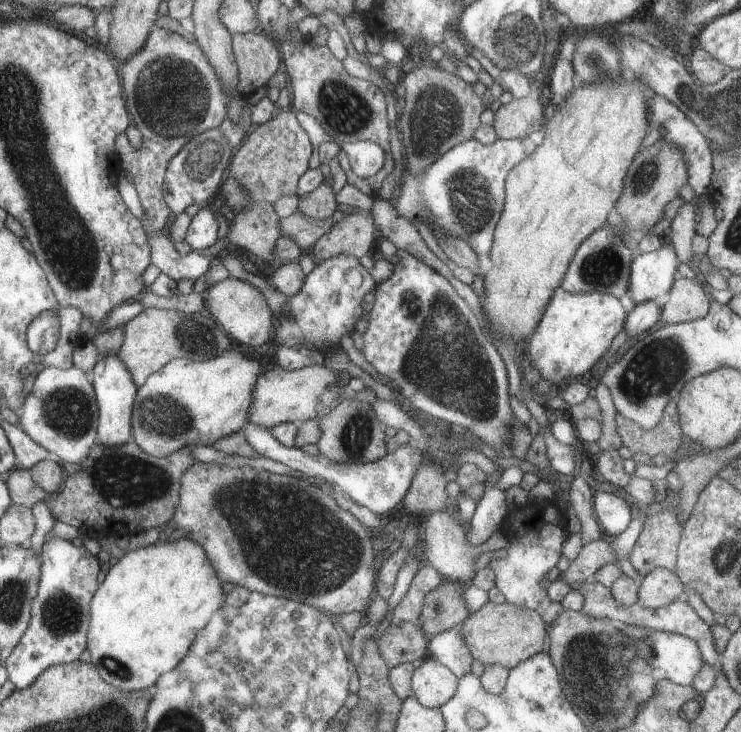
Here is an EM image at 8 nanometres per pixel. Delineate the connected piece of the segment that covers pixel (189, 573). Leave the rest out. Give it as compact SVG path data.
M185 537L173 542L165 541L161 544L149 545L147 547L141 547L133 551L127 551L122 558L119 558L118 562L114 566L110 567L106 574L105 580L102 584L99 584L97 592L91 602L91 622L88 632L88 649L90 651L91 662L97 667L101 673L101 677L109 682L112 686L118 687L120 690L126 692L144 691L150 684L156 682L156 678L172 668L178 666L178 662L186 656L188 648L193 646L195 638L198 636L198 632L210 622L212 614L220 608L222 600L224 600L224 589L222 586L222 578L217 574L217 570L214 568L209 555L200 543L197 543L194 539Z

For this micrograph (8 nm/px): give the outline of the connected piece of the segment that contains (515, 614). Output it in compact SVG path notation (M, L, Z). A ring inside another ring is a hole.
M488 601L463 622L460 630L473 660L480 660L485 665L500 665L508 670L549 648L549 629L544 617L537 611L523 609L509 602L497 604Z

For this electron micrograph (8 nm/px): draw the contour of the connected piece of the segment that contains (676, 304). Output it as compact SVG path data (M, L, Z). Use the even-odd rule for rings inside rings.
M679 277L670 290L668 302L661 308L661 319L669 325L704 318L711 303L708 297L698 277Z

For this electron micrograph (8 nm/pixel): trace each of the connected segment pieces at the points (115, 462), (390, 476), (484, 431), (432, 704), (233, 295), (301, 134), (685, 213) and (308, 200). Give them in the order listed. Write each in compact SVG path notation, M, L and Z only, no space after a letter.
M133 440L118 446L106 446L98 443L90 449L88 457L81 462L82 468L75 474L69 474L64 480L64 490L60 494L46 495L43 501L50 509L54 520L60 520L81 531L96 532L99 537L120 537L136 535L149 528L158 528L173 520L182 494L181 478L198 460L193 455L193 447L178 449L165 457L148 454Z
M247 422L242 430L249 444L257 454L264 458L270 458L274 462L285 464L292 470L301 472L310 478L327 482L329 485L348 494L354 502L366 506L376 515L384 515L400 507L406 496L418 465L424 461L425 453L421 448L416 448L412 443L400 445L393 454L369 463L350 463L330 460L322 453L310 455L298 447L287 447L279 443L264 427Z
M397 249L397 254L399 261L394 265L394 272L376 289L369 326L363 334L362 353L380 374L398 385L418 412L447 422L486 444L492 463L500 469L486 477L485 493L469 522L466 540L477 547L494 532L503 530L511 511L499 482L513 450L514 413L511 394L508 394L506 364L491 336L484 334L480 316L476 320L472 308L456 294L448 279L411 252Z
M426 657L418 663L411 680L412 696L425 707L438 709L445 705L460 684L456 675L437 660Z
M228 277L209 286L201 295L205 308L210 311L211 316L216 317L216 322L230 334L230 338L237 346L242 344L248 348L256 348L271 339L272 326L276 325L272 318L273 311L257 287L243 280Z
M289 108L278 110L268 122L254 126L247 133L244 143L234 154L230 176L247 188L247 195L254 203L274 206L280 197L297 194L298 179L309 169L312 151L312 143L298 122L297 114Z
M685 202L679 214L672 219L671 226L663 237L676 251L678 258L690 268L694 255L693 238L696 235L695 223L696 204Z
M331 179L322 183L316 190L299 195L297 212L313 219L327 219L332 217L337 209L336 193L331 186Z

